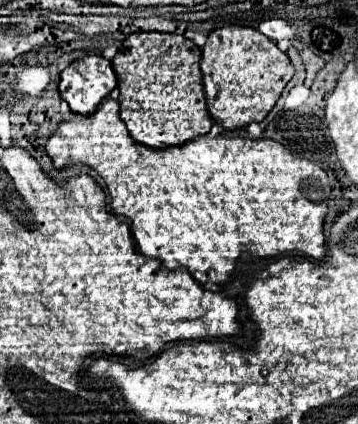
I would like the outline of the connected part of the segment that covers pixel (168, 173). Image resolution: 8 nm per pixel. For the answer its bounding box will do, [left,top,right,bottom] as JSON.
[45,97,329,283]

